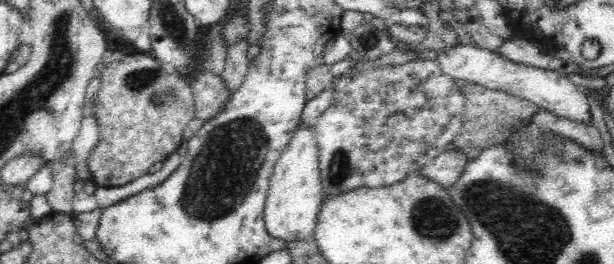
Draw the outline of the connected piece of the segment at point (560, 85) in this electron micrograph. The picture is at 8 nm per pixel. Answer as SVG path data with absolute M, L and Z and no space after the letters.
M458 44L450 49L440 50L440 55L436 57L436 60L442 73L456 80L462 79L467 83L515 95L564 119L590 122L590 108L586 95L584 95L580 86L568 80L566 74L548 69L528 67L521 63L512 63L508 59L501 58L495 52L470 45Z

